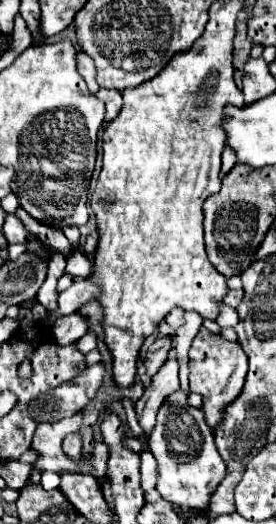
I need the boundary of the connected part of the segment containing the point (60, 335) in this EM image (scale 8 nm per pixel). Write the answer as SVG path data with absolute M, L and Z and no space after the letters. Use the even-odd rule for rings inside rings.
M80 313L64 315L56 319L56 323L52 325L52 333L60 345L66 345L66 343L78 341L86 333L88 327L90 327L90 319L86 315L80 315Z

